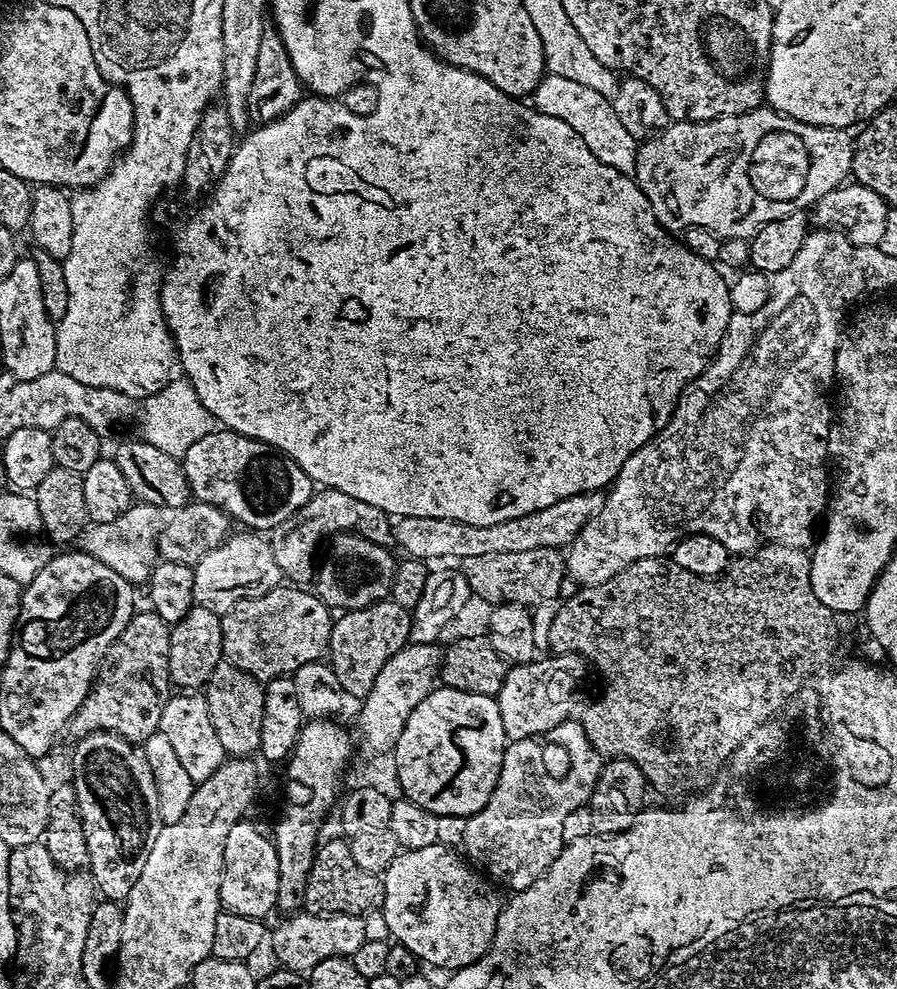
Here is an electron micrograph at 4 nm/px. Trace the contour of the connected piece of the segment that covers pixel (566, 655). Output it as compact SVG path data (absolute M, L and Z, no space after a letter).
M563 652L539 657L529 663L511 665L497 692L503 732L509 741L533 739L547 734L571 717L572 694L576 678L582 678L588 668L587 659L577 652Z

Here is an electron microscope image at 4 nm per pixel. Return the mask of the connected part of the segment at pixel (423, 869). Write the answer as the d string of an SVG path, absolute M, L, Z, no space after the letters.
M438 843L422 846L422 850L401 851L382 879L383 912L391 939L418 959L436 968L455 970L470 966L492 947L502 899L493 881L481 875L455 847Z

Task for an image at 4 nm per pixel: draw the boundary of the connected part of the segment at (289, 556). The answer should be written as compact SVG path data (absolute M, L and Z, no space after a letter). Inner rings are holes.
M320 488L313 491L306 506L290 514L286 522L271 529L270 539L274 550L274 562L278 562L281 577L296 586L311 585L318 567L318 553L325 541L335 536L337 532L353 531L358 526L357 518L370 522L379 519L380 515L378 506L370 506L370 502L362 502L350 494L342 494L342 490ZM316 551L318 551L317 556Z

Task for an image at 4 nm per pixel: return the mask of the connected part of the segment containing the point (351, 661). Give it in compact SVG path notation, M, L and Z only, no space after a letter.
M392 599L380 600L364 608L344 610L332 621L332 633L326 653L345 697L363 698L374 686L378 670L409 643L412 613Z

